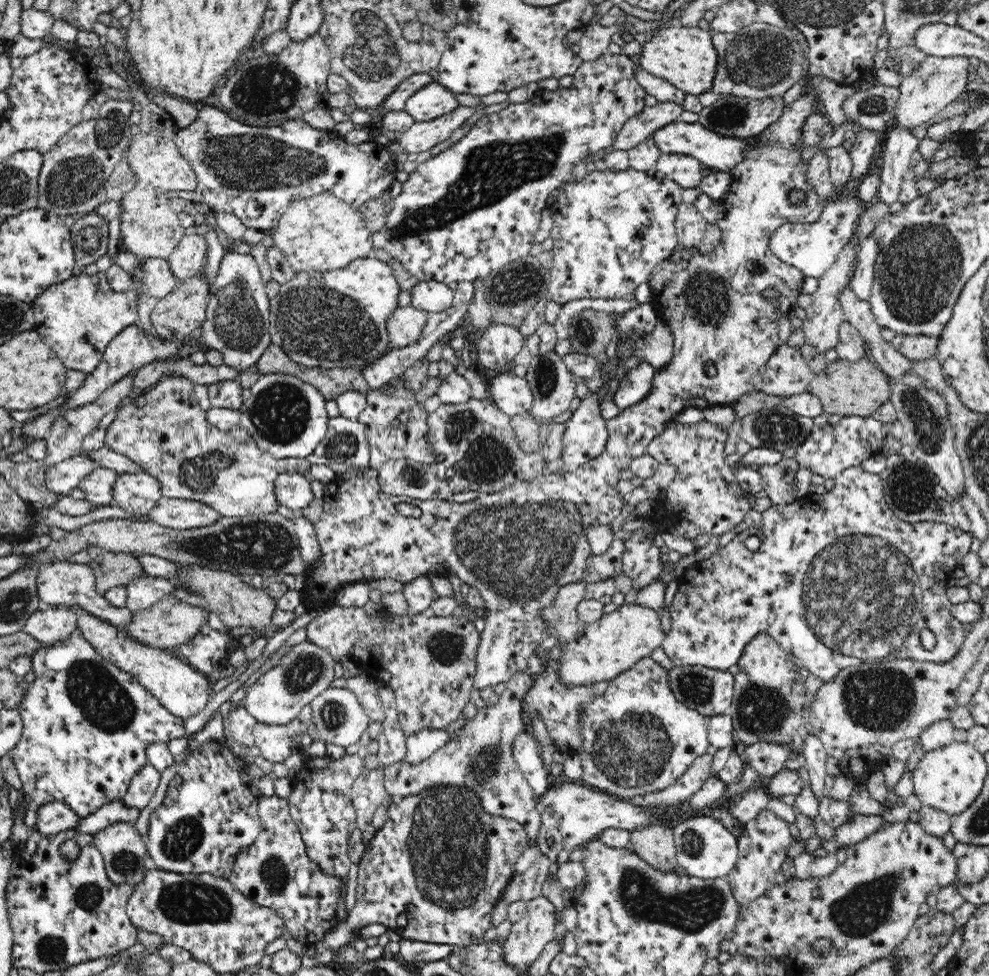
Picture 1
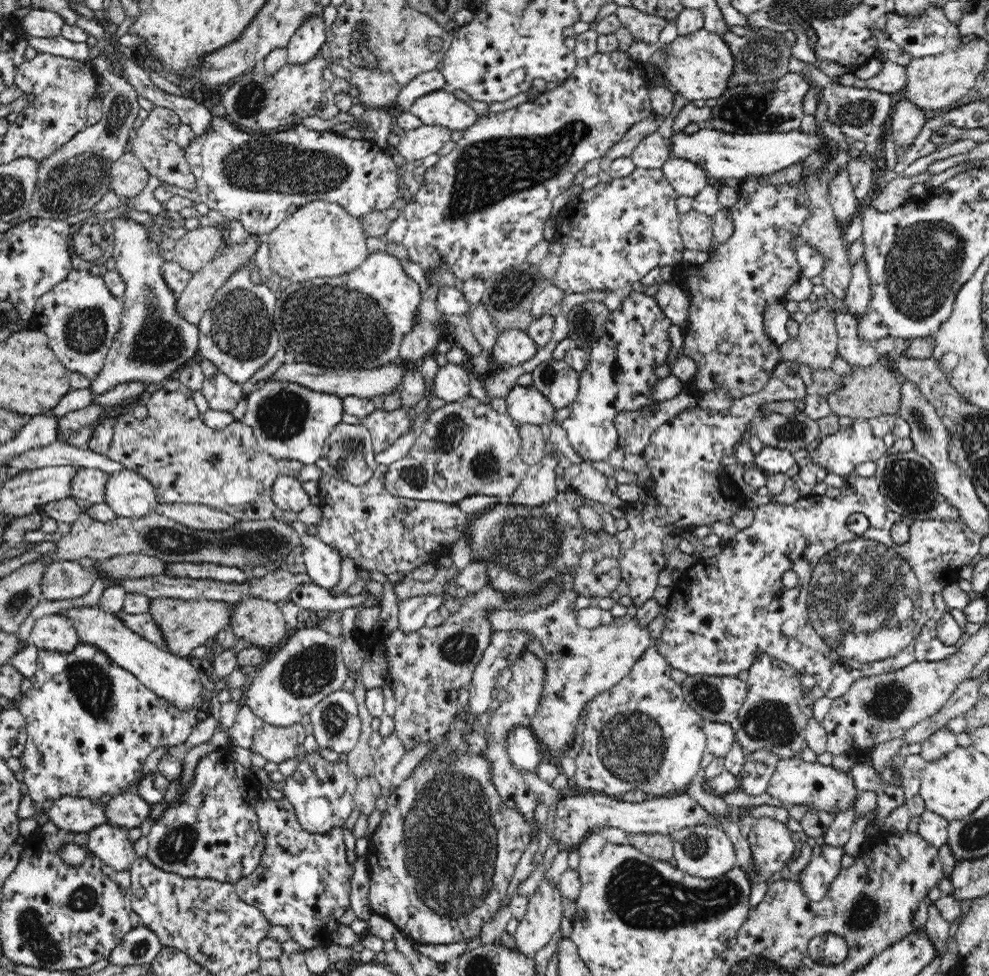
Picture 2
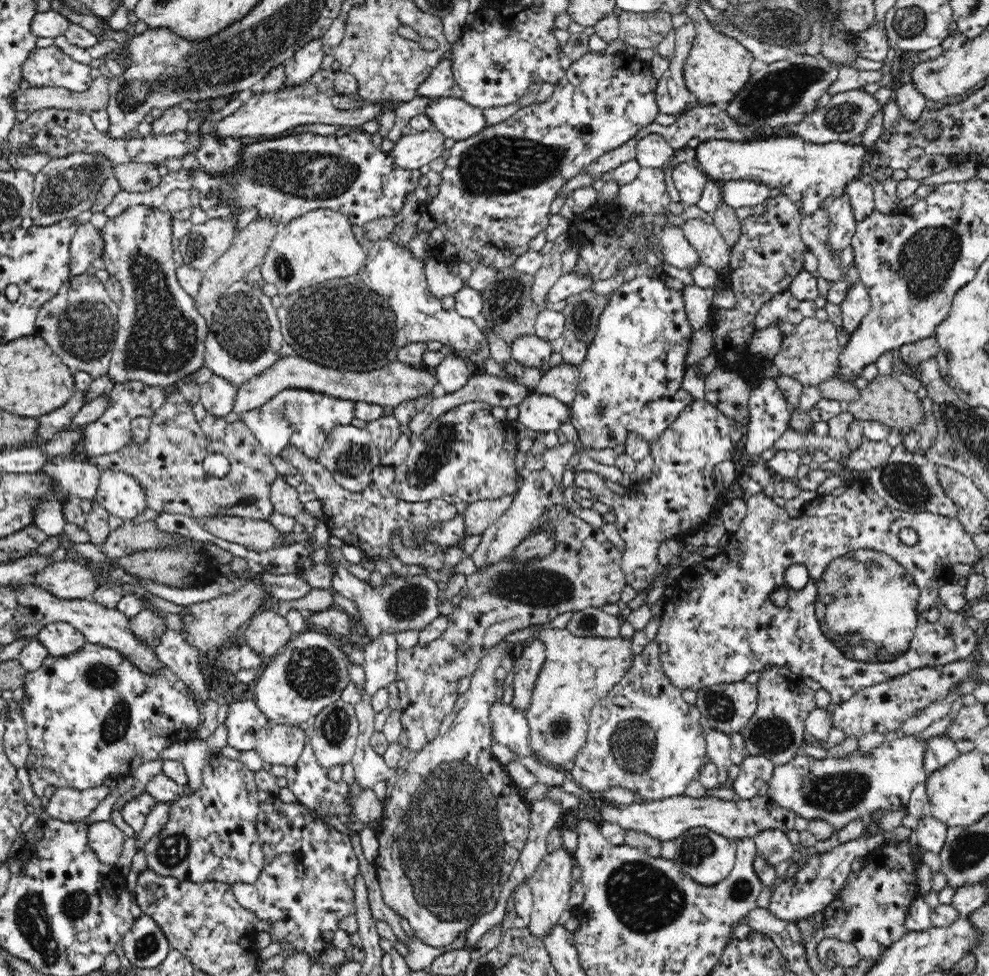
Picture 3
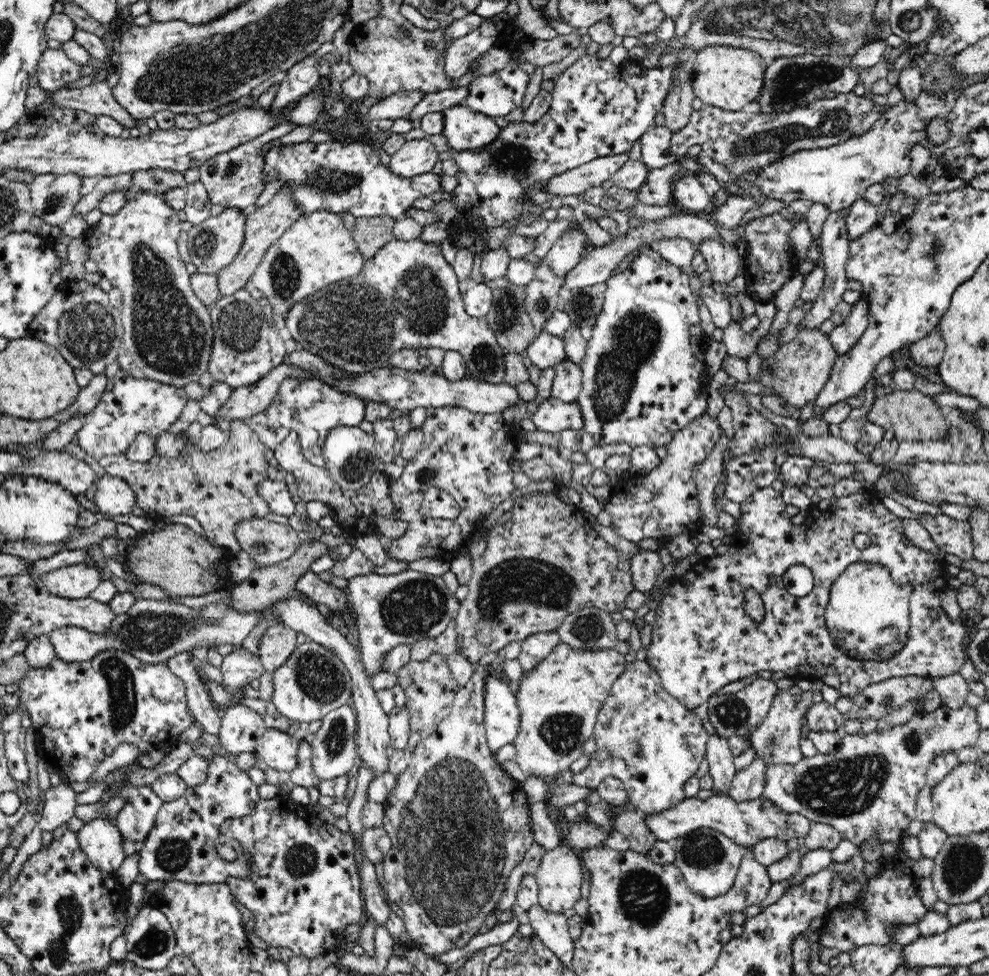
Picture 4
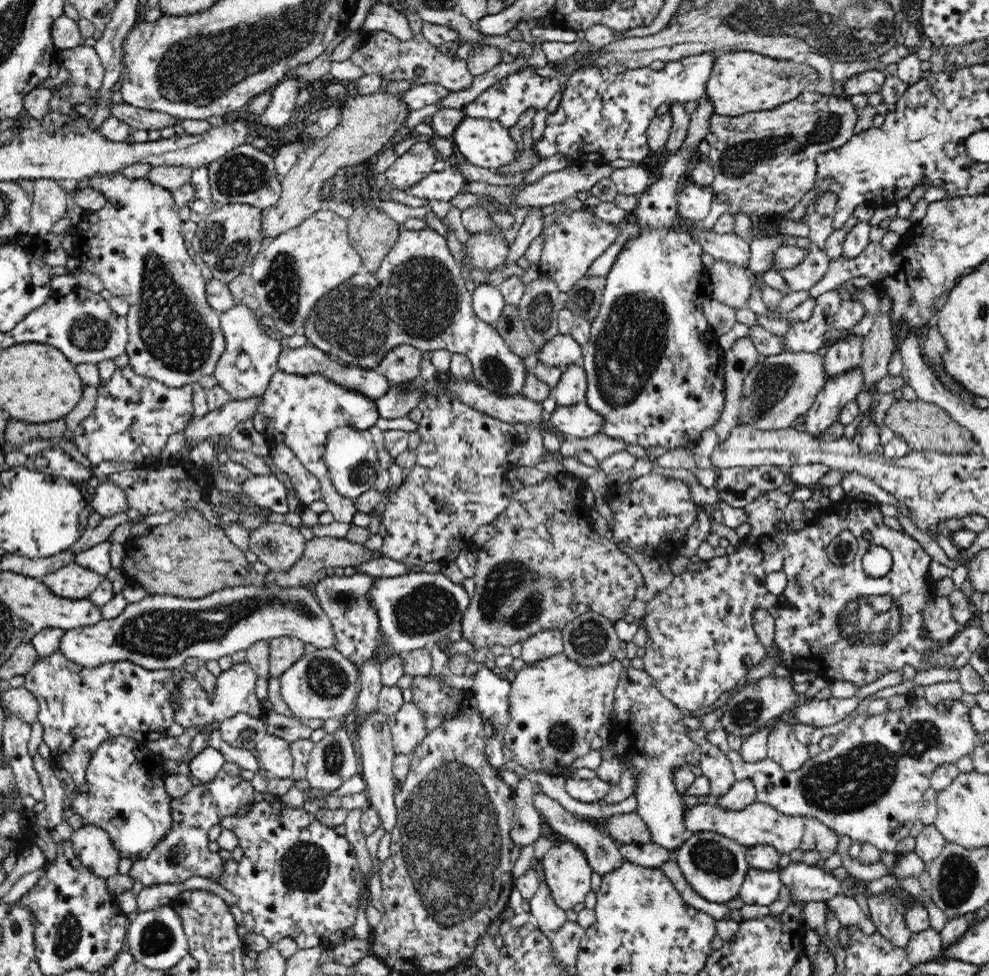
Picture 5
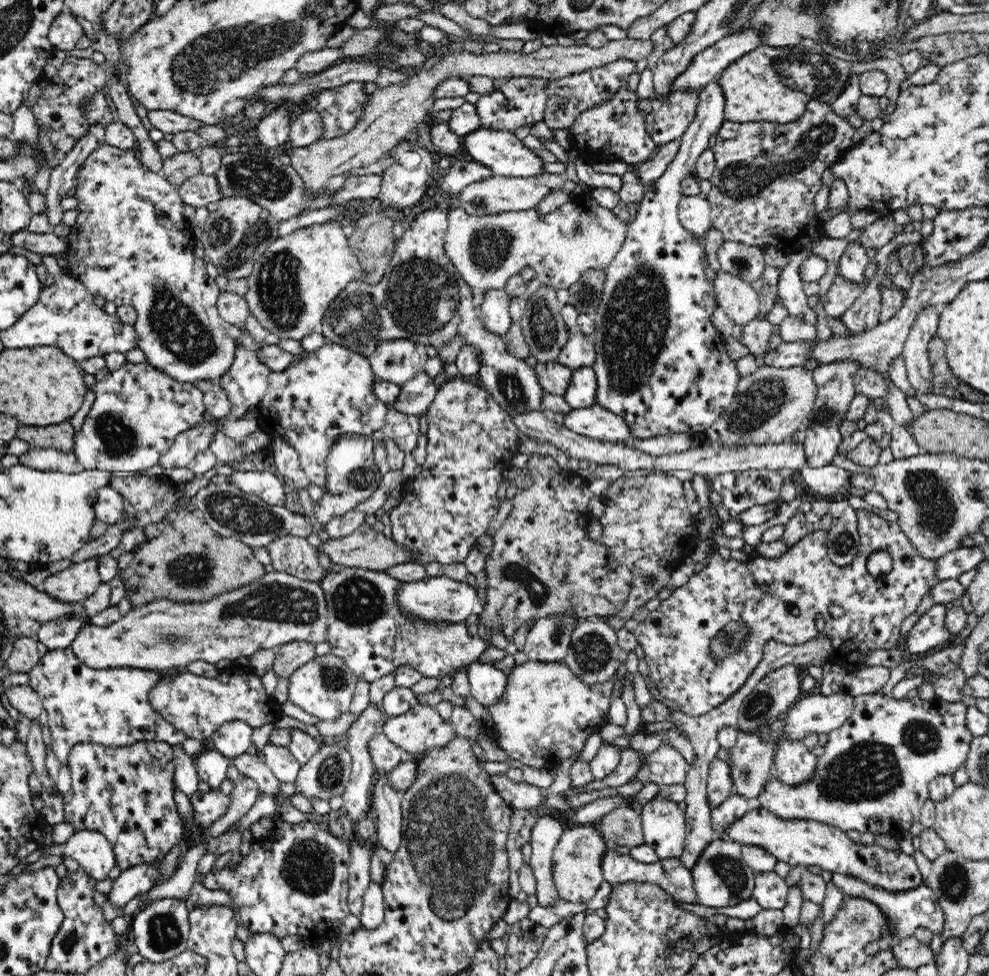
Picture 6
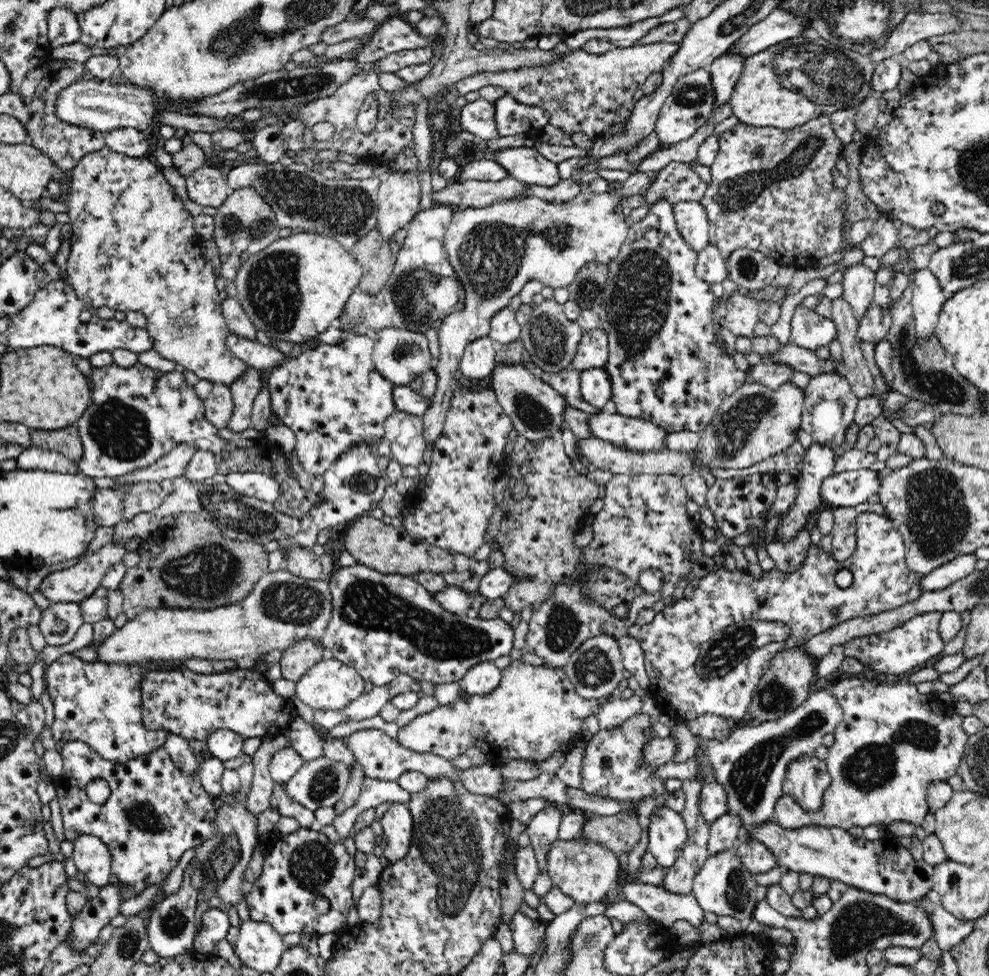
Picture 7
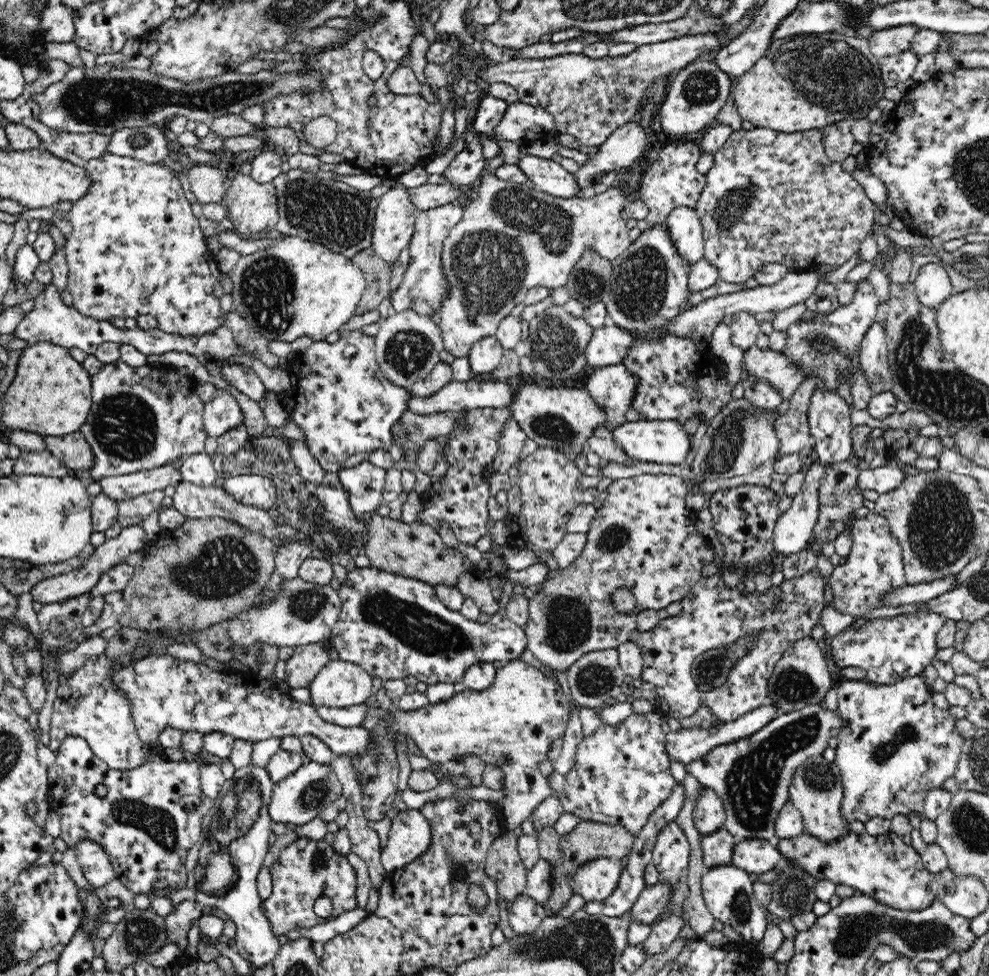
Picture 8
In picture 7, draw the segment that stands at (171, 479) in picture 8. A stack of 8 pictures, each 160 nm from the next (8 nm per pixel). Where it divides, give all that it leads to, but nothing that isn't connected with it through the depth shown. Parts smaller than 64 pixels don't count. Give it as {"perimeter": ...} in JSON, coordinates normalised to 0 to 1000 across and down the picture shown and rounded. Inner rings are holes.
{"perimeter":[[[183,454],[176,457],[172,463],[168,463],[164,469],[152,475],[152,477],[130,484],[125,488],[118,489],[115,501],[121,500],[124,494],[162,494],[162,492],[185,489],[189,475],[194,471],[198,458],[192,454]]]}

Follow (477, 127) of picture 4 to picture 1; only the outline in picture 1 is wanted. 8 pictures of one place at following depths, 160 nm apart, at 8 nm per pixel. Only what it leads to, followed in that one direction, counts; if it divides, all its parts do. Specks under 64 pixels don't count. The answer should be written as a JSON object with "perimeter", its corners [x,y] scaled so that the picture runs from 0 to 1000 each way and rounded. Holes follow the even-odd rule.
{"perimeter":[[[438,82],[411,102],[410,114],[420,124],[427,125],[453,117],[463,107],[456,92]]]}

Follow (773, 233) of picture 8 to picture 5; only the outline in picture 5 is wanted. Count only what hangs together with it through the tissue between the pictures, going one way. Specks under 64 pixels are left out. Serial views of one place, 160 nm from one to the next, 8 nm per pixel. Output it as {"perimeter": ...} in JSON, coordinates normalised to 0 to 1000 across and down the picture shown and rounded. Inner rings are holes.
{"perimeter":[[[811,93],[803,102],[799,102],[799,105],[790,107],[781,113],[768,113],[766,115],[756,115],[749,117],[748,119],[730,119],[720,115],[718,117],[718,125],[716,125],[716,135],[714,135],[714,139],[712,143],[718,149],[718,157],[715,159],[714,163],[720,175],[723,179],[722,188],[720,189],[720,195],[722,198],[730,198],[736,202],[738,206],[738,216],[740,216],[740,220],[746,219],[749,217],[750,221],[762,219],[764,221],[771,221],[772,219],[781,219],[779,228],[783,232],[787,226],[790,225],[789,220],[798,215],[801,215],[811,202],[816,199],[823,191],[824,191],[824,181],[826,178],[826,168],[824,168],[824,161],[828,159],[837,157],[839,154],[844,154],[850,152],[855,145],[863,139],[863,127],[868,125],[870,112],[863,109],[859,99],[845,98],[844,96],[841,98],[834,98],[831,96],[827,96],[825,94]]]}

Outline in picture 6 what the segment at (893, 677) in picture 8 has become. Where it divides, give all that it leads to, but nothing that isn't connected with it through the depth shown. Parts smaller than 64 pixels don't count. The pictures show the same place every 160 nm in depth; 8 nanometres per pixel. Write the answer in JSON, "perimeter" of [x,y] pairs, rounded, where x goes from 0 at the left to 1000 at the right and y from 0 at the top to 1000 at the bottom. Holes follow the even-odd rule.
{"perimeter":[[[944,619],[930,631],[916,654],[918,672],[942,668],[944,664],[967,656],[963,648],[959,647],[956,636],[957,628],[956,619]]]}

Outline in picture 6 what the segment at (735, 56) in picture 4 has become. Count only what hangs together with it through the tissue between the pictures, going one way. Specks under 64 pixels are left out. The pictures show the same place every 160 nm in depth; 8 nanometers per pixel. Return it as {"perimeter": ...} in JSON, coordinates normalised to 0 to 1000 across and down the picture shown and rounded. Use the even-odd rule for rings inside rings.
{"perimeter":[[[827,44],[818,52],[809,47],[793,50],[764,48],[738,68],[734,68],[724,80],[732,97],[732,119],[740,125],[776,123],[795,127],[813,117],[813,111],[819,100],[837,105],[845,100],[851,94],[851,88],[855,86],[857,74],[869,77],[883,71],[896,76],[898,90],[895,97],[899,101],[899,108],[895,117],[901,117],[906,111],[910,83],[916,81],[913,68],[909,64],[910,57],[903,51],[895,51],[893,57],[885,63],[866,65],[843,59],[838,56],[838,52],[833,55],[833,49]]]}

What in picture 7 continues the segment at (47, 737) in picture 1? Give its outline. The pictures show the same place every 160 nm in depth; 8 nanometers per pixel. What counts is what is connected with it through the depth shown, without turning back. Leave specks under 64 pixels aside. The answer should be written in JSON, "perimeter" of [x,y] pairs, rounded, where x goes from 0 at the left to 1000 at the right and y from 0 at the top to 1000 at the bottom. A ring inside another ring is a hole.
{"perimeter":[[[64,670],[46,685],[44,706],[55,721],[52,745],[56,767],[61,772],[69,759],[90,762],[103,777],[127,781],[165,764],[169,748],[152,748],[145,741],[143,700],[148,689],[140,680],[106,680],[84,678],[72,670]]]}

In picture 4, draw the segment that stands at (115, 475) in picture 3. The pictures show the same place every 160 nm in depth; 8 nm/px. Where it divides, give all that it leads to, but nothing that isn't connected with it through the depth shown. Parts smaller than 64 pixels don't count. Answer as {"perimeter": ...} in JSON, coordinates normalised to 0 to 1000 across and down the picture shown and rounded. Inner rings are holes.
{"perimeter":[[[108,484],[98,491],[96,516],[105,528],[134,527],[138,523],[138,505],[124,490]]]}

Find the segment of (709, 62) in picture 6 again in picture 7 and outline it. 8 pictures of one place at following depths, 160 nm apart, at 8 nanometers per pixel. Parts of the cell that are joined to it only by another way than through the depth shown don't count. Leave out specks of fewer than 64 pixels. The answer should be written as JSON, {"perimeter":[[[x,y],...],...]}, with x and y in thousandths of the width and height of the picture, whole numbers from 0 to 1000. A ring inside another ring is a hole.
{"perimeter":[[[785,8],[775,18],[770,18],[768,23],[761,25],[756,33],[750,35],[746,39],[746,43],[738,45],[738,49],[734,49],[732,54],[742,54],[756,59],[788,43],[809,38],[809,31],[813,27],[811,18],[814,17],[815,13],[812,12],[809,17],[809,15]]]}

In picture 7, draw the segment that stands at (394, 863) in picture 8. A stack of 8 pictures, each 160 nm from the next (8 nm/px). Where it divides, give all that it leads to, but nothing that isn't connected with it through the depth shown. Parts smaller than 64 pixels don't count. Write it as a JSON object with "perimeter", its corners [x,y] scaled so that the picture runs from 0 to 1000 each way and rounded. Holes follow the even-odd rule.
{"perimeter":[[[394,822],[392,830],[388,832],[384,840],[387,855],[392,863],[387,873],[388,879],[395,883],[402,882],[411,877],[415,859],[417,859],[417,833],[413,830],[411,823]]]}

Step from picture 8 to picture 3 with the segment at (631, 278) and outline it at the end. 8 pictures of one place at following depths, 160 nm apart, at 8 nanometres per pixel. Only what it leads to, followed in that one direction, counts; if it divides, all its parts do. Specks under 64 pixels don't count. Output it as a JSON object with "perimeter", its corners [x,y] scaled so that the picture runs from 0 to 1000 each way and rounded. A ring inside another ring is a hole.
{"perimeter":[[[656,279],[653,282],[644,283],[642,286],[632,289],[626,297],[623,297],[623,299],[617,303],[617,309],[611,315],[607,323],[601,348],[595,353],[594,364],[592,365],[590,371],[585,375],[585,394],[583,395],[580,410],[575,414],[577,421],[576,432],[584,444],[586,456],[593,458],[593,460],[622,460],[623,457],[627,455],[631,456],[633,443],[635,443],[635,441],[645,443],[647,447],[657,455],[663,451],[663,449],[666,449],[667,445],[670,445],[671,441],[681,432],[681,428],[703,409],[698,403],[688,397],[692,379],[694,379],[692,367],[694,367],[694,361],[696,361],[696,357],[698,357],[698,344],[700,344],[701,339],[698,337],[698,332],[694,327],[689,299],[673,296],[669,285],[670,282],[665,286],[659,286]]]}

